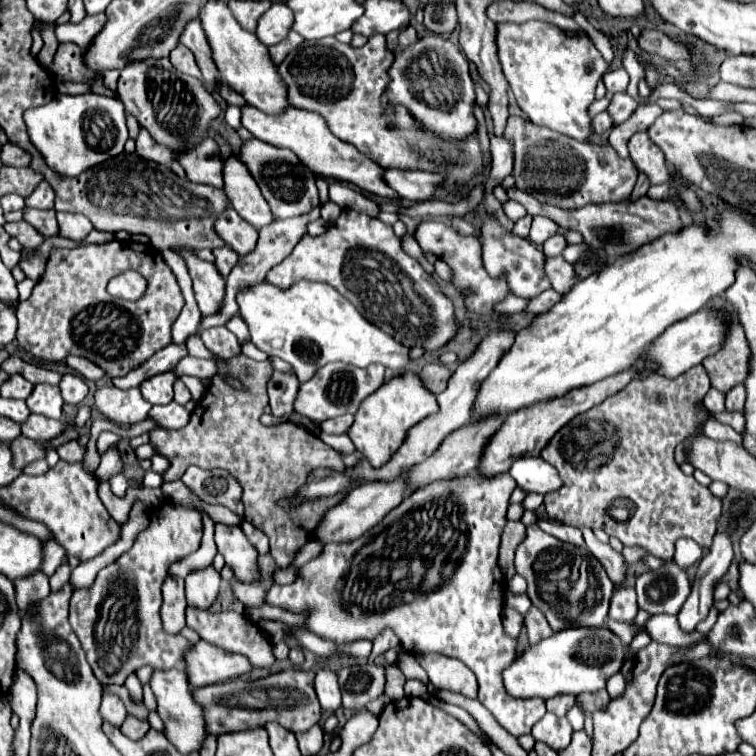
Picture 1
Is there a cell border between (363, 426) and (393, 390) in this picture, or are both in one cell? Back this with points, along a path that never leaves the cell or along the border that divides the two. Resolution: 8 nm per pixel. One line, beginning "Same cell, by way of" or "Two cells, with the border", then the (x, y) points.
Same cell, by way of (368, 421), (376, 401)

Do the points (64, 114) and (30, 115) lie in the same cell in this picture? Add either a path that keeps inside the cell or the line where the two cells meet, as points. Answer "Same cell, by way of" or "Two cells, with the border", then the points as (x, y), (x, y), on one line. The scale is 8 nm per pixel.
Same cell, by way of (47, 115)

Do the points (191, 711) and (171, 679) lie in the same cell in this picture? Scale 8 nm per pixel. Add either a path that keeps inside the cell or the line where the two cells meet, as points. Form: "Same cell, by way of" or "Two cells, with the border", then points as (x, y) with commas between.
Same cell, by way of (180, 695)

